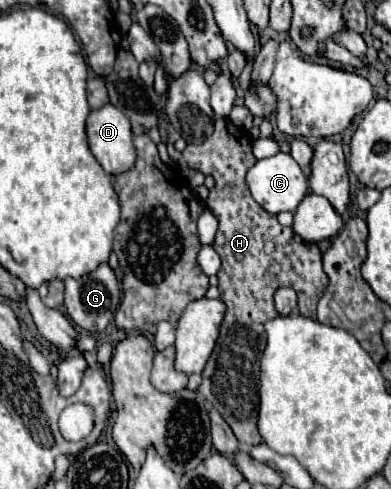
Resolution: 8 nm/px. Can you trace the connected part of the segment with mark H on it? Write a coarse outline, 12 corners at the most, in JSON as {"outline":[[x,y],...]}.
{"outline":[[216,120],[184,162],[206,206],[226,318],[202,394],[260,444],[258,380],[274,292],[316,320],[322,252],[256,204],[248,132]]}

